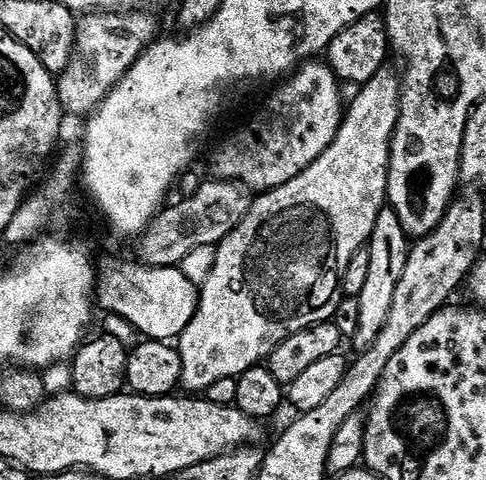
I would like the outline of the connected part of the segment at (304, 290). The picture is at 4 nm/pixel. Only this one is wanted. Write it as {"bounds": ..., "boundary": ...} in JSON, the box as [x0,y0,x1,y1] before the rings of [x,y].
{"bounds":[179,69,401,393],"boundary":[[[382,69],[379,73],[375,73],[375,77],[371,77],[371,81],[364,84],[358,91],[361,92],[354,97],[353,104],[350,107],[348,104],[347,114],[342,118],[341,127],[337,130],[337,136],[333,144],[302,175],[287,181],[282,187],[275,187],[258,194],[254,198],[253,208],[249,210],[247,217],[217,247],[215,265],[199,291],[195,317],[179,336],[179,350],[181,352],[180,386],[189,390],[186,392],[205,393],[208,387],[215,386],[220,379],[236,380],[237,376],[242,375],[247,369],[264,364],[268,360],[269,354],[279,345],[283,345],[283,341],[287,341],[289,335],[306,331],[307,328],[314,327],[316,323],[328,323],[334,318],[339,302],[338,295],[343,274],[339,265],[344,264],[347,257],[357,252],[360,247],[368,244],[369,239],[373,236],[375,221],[379,217],[382,207],[386,206],[387,203],[389,153],[393,142],[393,133],[397,130],[397,118],[401,112],[399,79],[398,76],[393,76],[389,69]]]}

